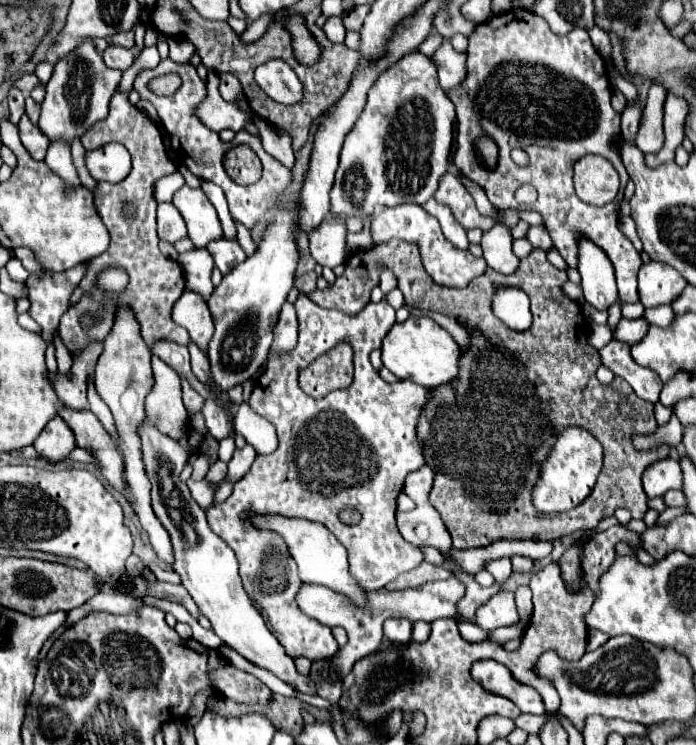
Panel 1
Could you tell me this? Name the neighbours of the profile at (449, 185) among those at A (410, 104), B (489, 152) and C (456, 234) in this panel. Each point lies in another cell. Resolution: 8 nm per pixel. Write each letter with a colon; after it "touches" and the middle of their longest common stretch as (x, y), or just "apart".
A: touches (439, 180)
B: apart
C: touches (452, 213)

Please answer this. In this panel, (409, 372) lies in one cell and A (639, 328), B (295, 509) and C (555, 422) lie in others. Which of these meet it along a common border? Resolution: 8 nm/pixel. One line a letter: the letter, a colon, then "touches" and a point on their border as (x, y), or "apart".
A: apart
B: touches (415, 383)
C: touches (453, 378)

